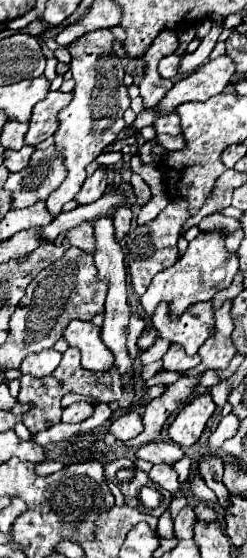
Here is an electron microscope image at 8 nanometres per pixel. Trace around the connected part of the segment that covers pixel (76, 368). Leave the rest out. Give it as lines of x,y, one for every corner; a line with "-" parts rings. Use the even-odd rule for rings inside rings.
69,348
65,354
63,354
63,360
61,364
57,366
57,370
45,378
35,378
35,376
21,376
19,382
21,382
21,390
19,390
19,402
29,402
31,404
31,410
23,414
23,424
29,428
31,436
35,436
37,432
41,430
47,430
55,424
61,422
61,412
63,412
63,406
61,406
61,398
69,392
75,392
75,394
85,394
93,400
97,400
99,404
101,402
113,402
113,400
119,400
121,398
121,392
123,392
123,382
121,382
121,374
117,370
117,366
113,364
107,372
89,372
89,370
83,370
81,364
79,364
81,356
75,348

